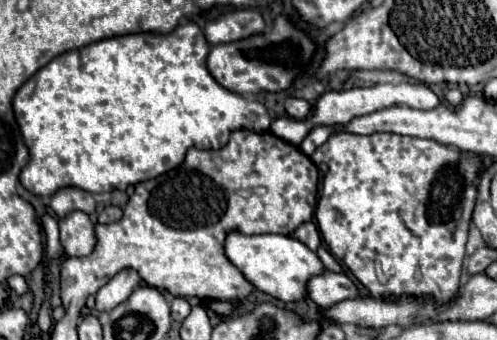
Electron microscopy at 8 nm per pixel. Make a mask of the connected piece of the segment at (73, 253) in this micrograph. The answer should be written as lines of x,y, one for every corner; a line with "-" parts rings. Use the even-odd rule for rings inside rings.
75,211
67,215
63,221
59,221
59,229
61,229
61,243
69,257
87,257
93,253
97,245
97,235
95,225
87,217
87,213

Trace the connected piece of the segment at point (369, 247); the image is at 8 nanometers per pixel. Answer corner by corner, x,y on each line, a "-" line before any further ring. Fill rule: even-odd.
333,133
311,159
329,165
315,211
321,237
371,297
377,293
395,301
403,295
429,295
437,305
457,301
467,229
481,175
479,155
461,161
459,153
445,145
395,133
-
381,275
389,279
387,285
379,283

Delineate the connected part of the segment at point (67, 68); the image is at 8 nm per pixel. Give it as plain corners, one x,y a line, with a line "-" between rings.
187,23
171,33
117,35
57,55
29,77
13,97
13,113
29,149
29,163
19,175
21,185
43,197
51,197
63,187
111,193
175,169
189,147
221,149
235,129
267,131
269,115
265,107
221,87
207,71
207,53
209,43
203,31
195,23

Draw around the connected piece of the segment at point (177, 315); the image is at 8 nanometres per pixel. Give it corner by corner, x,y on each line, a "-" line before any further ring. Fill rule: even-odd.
181,297
173,299
173,303
171,303
173,321
183,321
189,315
189,311
191,311
191,307
189,307
189,303
185,299
181,299

